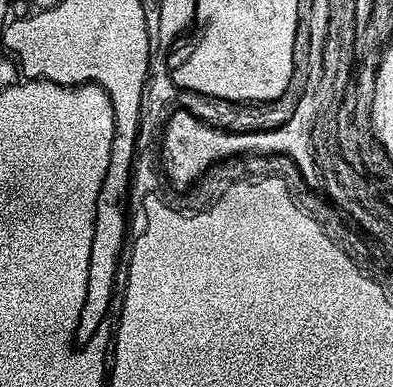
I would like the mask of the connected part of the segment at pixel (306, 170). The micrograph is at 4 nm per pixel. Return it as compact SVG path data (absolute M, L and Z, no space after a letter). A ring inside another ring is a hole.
M302 100L286 124L277 130L261 130L250 134L231 134L225 130L215 130L202 124L190 112L179 108L167 115L164 124L162 152L164 152L163 173L175 183L199 182L205 173L224 159L259 152L261 155L287 154L295 162L300 174L309 184L321 181L320 168L316 165L316 151L312 149L312 121L316 115L316 104L312 100Z

